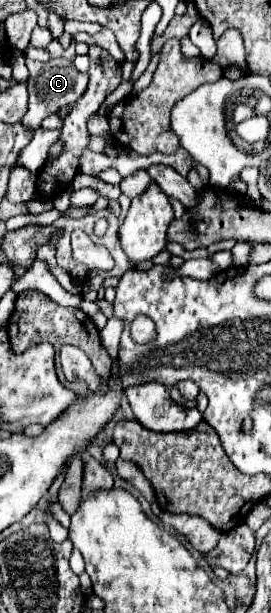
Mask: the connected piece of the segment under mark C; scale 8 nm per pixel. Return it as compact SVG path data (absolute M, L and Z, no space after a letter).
M49 59L47 63L39 63L39 61L27 61L25 65L29 69L29 81L27 81L27 89L29 89L29 109L25 113L25 117L21 119L21 125L25 125L25 129L39 129L41 121L53 113L59 111L59 107L63 105L73 105L87 87L89 77L79 73L71 61L67 59Z

